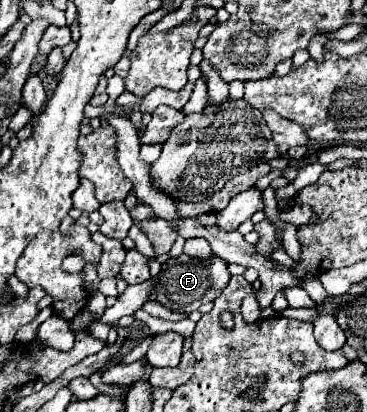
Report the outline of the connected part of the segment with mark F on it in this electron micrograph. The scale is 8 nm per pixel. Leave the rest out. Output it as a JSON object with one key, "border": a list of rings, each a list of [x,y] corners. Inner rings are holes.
{"border":[[[183,253],[179,257],[171,257],[169,261],[165,261],[161,265],[161,271],[153,277],[153,297],[163,307],[189,315],[193,311],[197,311],[203,303],[217,299],[217,295],[221,295],[221,291],[229,283],[229,277],[231,275],[229,275],[227,263],[223,259],[213,257],[213,259],[201,261],[201,259],[193,259]]]}

